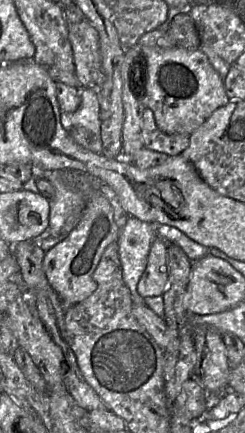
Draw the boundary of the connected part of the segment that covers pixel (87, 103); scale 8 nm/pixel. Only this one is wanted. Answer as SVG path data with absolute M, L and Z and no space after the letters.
M87 87L81 89L81 104L72 113L61 112L60 121L63 128L70 132L76 126L81 126L94 135L94 141L89 145L89 150L96 154L102 153L100 106L97 88Z

